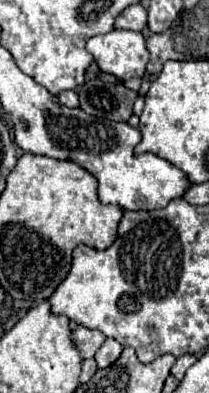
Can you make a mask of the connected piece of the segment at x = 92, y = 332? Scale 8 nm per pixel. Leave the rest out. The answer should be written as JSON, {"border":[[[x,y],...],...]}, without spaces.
{"border":[[[77,327],[77,329],[73,331],[73,341],[77,343],[81,357],[83,357],[83,359],[91,359],[91,357],[97,353],[97,349],[103,345],[105,335],[103,335],[101,331],[97,331],[97,329]]]}

